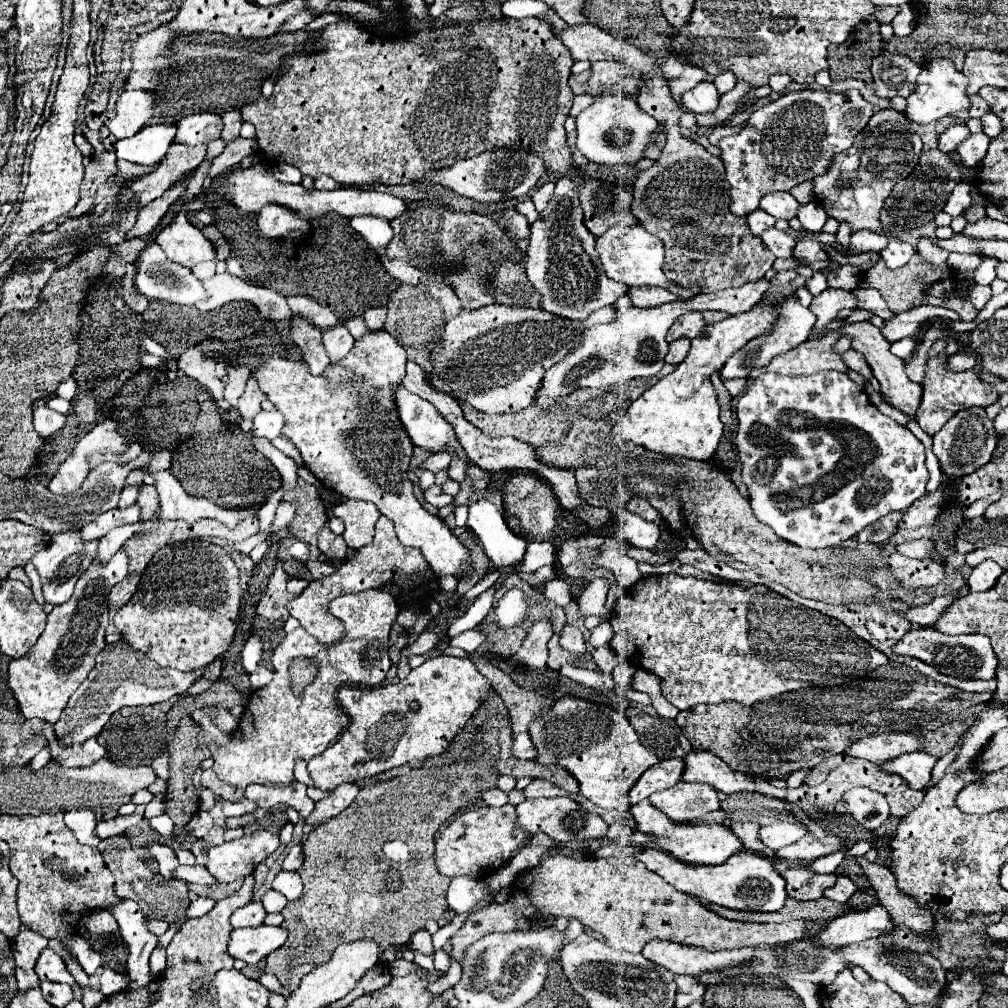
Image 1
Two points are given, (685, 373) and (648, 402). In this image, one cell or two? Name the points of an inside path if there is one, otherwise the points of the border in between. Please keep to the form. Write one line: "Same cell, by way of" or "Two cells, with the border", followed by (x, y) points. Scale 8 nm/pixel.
Same cell, by way of (682, 385), (675, 387), (669, 389)

